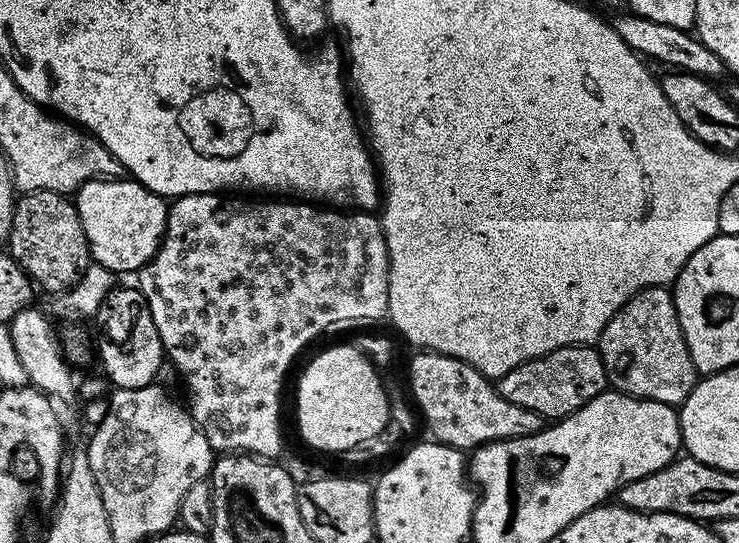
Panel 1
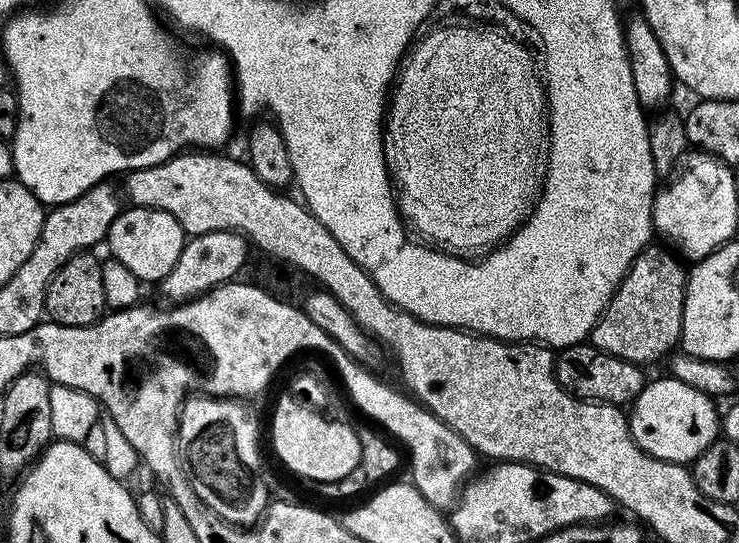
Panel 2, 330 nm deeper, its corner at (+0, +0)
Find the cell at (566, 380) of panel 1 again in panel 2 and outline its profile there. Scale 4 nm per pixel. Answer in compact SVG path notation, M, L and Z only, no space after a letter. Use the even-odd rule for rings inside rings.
M590 342L572 344L559 349L556 361L558 382L571 396L597 404L631 405L646 383L645 369L617 356L598 350Z

